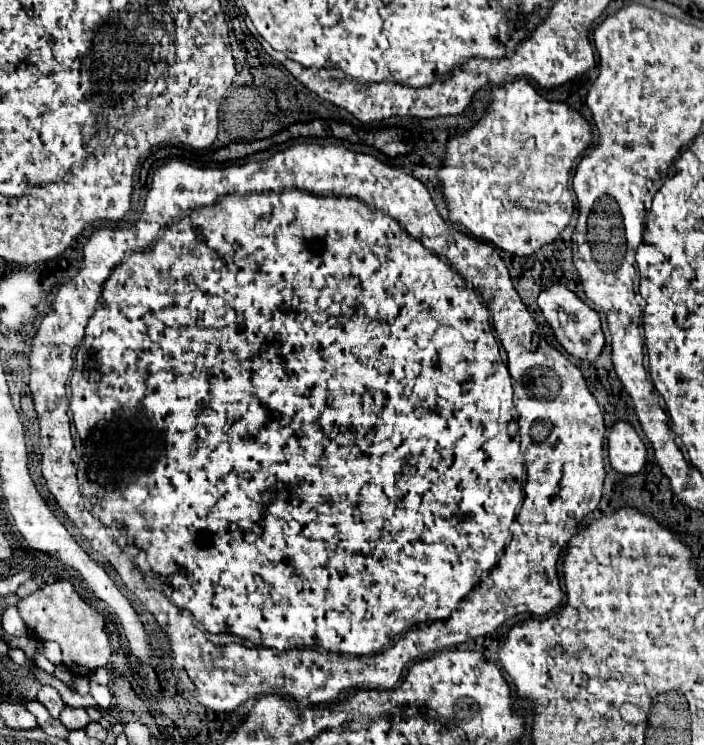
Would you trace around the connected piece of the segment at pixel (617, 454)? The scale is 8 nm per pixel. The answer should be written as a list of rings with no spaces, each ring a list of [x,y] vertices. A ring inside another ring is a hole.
[[[616,421],[608,435],[610,465],[618,473],[638,473],[646,463],[646,445],[626,421]]]

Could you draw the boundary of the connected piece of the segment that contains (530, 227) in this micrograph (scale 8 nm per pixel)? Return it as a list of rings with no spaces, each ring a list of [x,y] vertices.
[[[524,79],[520,81],[512,81],[512,83],[506,83],[498,89],[492,91],[492,105],[486,113],[486,117],[482,117],[470,131],[466,131],[464,135],[458,135],[454,137],[450,143],[448,143],[448,149],[446,149],[446,163],[442,167],[442,171],[438,173],[440,181],[444,183],[444,197],[448,201],[448,209],[450,209],[450,221],[452,223],[460,223],[464,225],[472,235],[480,237],[480,239],[486,239],[486,241],[492,241],[496,243],[500,249],[512,253],[512,255],[518,255],[518,257],[526,257],[530,253],[534,253],[536,249],[540,249],[542,245],[546,243],[552,243],[560,231],[568,225],[570,221],[570,215],[574,211],[574,201],[572,201],[572,195],[568,191],[568,177],[570,177],[570,169],[576,161],[576,157],[582,155],[582,151],[590,145],[592,141],[592,133],[590,133],[590,125],[588,121],[574,109],[570,109],[568,105],[564,103],[554,103],[554,101],[546,101],[542,99],[534,87],[530,83],[526,83]]]

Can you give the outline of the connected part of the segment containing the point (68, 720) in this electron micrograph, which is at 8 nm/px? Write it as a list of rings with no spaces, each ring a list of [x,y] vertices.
[[[64,707],[60,713],[60,721],[66,725],[66,729],[84,729],[90,723],[90,717],[84,707]]]

